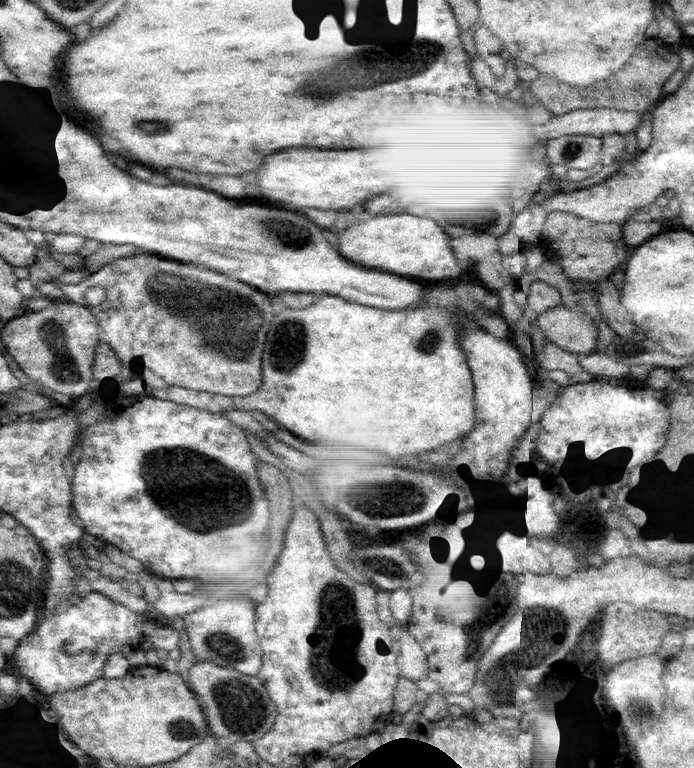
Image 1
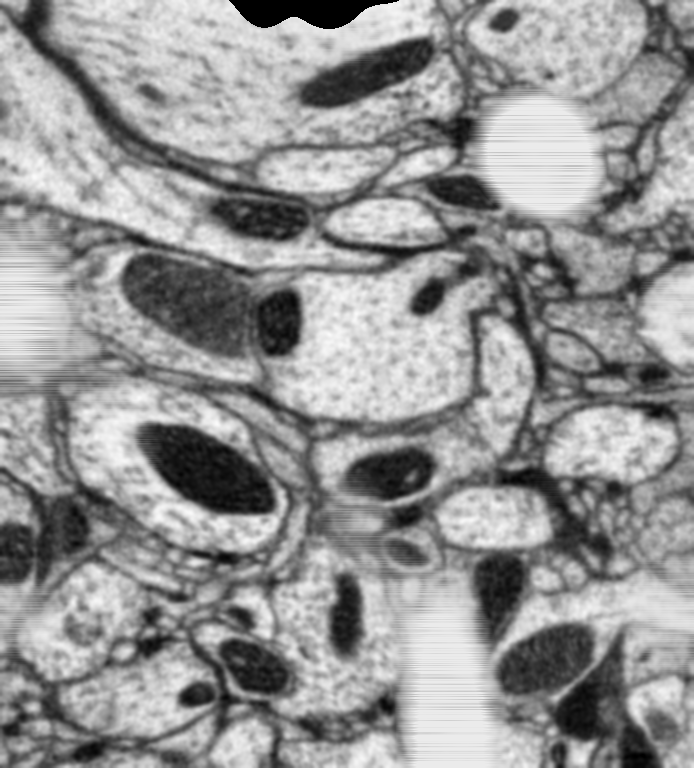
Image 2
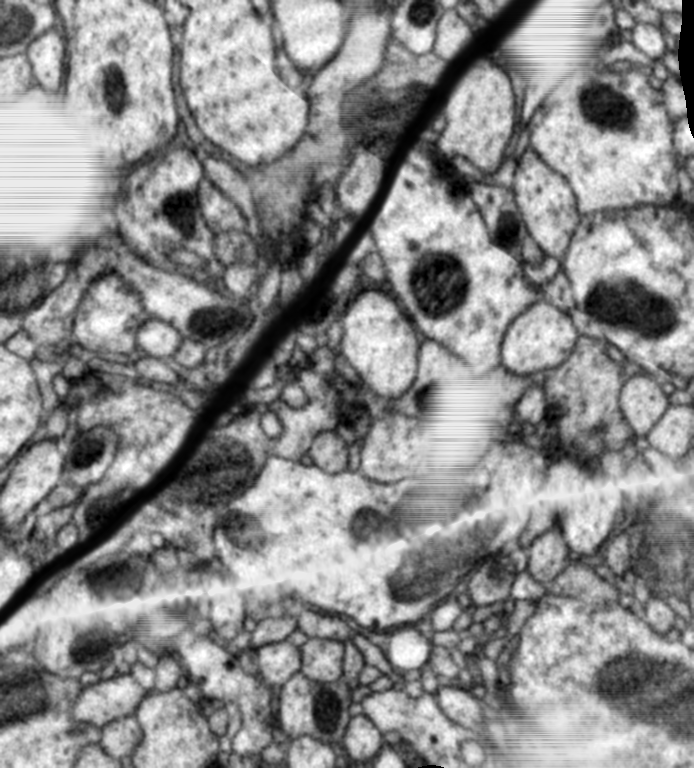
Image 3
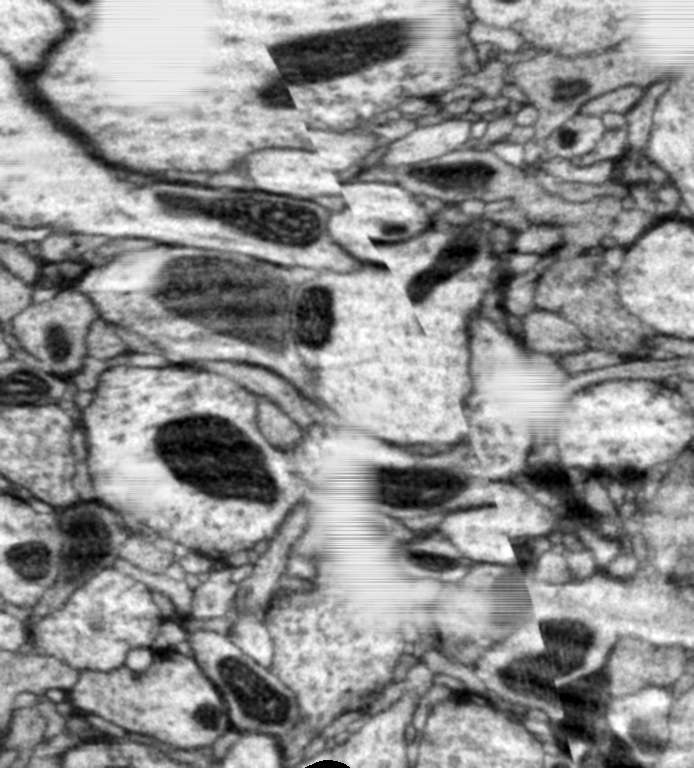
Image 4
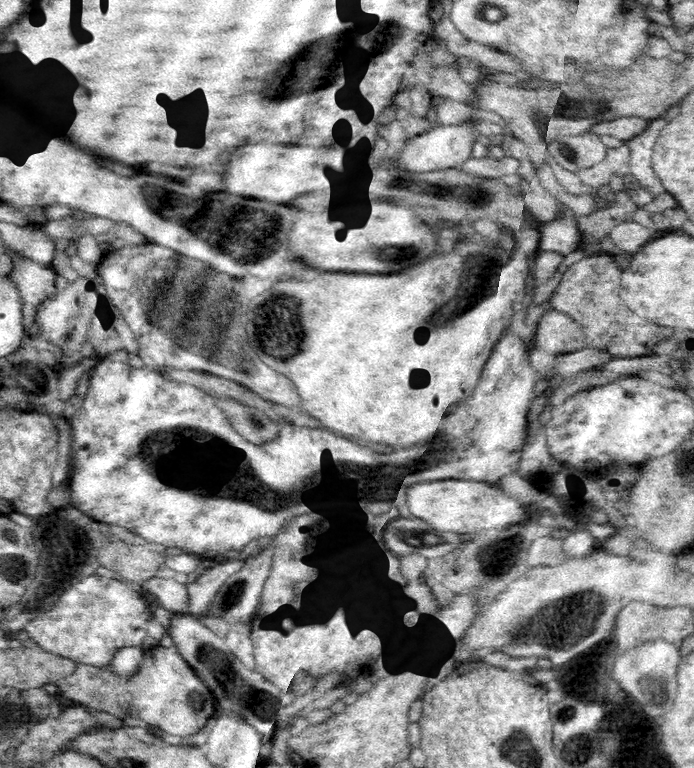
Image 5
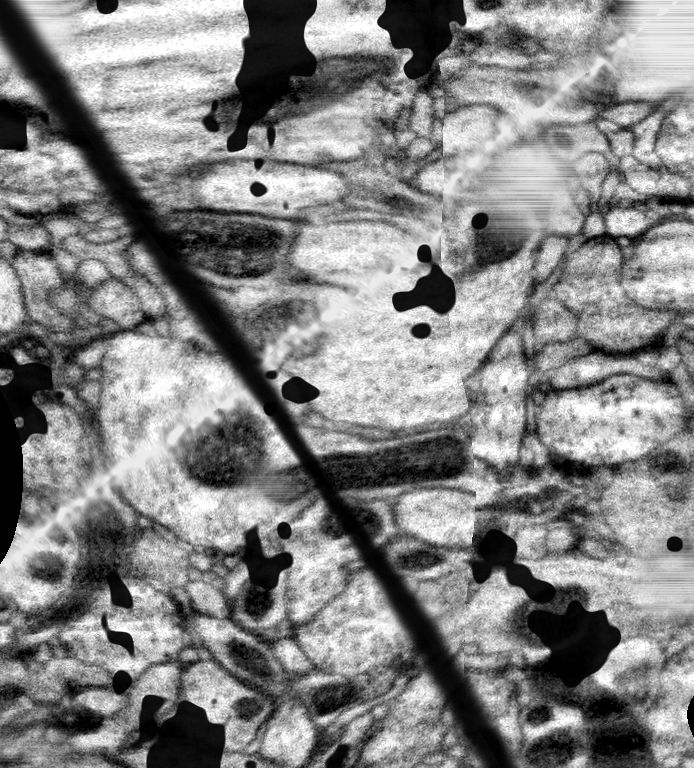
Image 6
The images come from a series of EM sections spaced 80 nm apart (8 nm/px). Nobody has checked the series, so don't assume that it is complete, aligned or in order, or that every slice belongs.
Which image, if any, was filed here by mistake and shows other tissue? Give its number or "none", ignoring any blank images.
3

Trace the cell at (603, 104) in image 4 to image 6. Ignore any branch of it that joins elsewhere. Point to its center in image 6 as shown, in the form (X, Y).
(625, 115)

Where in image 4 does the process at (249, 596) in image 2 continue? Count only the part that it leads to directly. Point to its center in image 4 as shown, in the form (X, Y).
(252, 636)

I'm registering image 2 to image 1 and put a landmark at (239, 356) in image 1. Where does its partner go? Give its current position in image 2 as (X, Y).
(223, 343)

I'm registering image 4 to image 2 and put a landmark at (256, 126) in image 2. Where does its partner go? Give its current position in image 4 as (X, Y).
(239, 133)

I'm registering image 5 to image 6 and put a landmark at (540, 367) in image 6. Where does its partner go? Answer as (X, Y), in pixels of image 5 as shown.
(546, 378)

